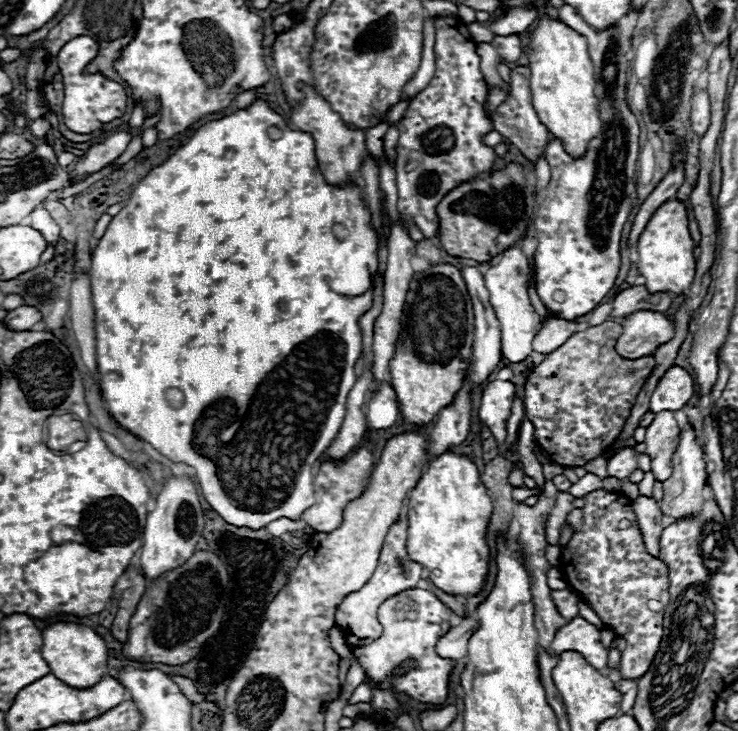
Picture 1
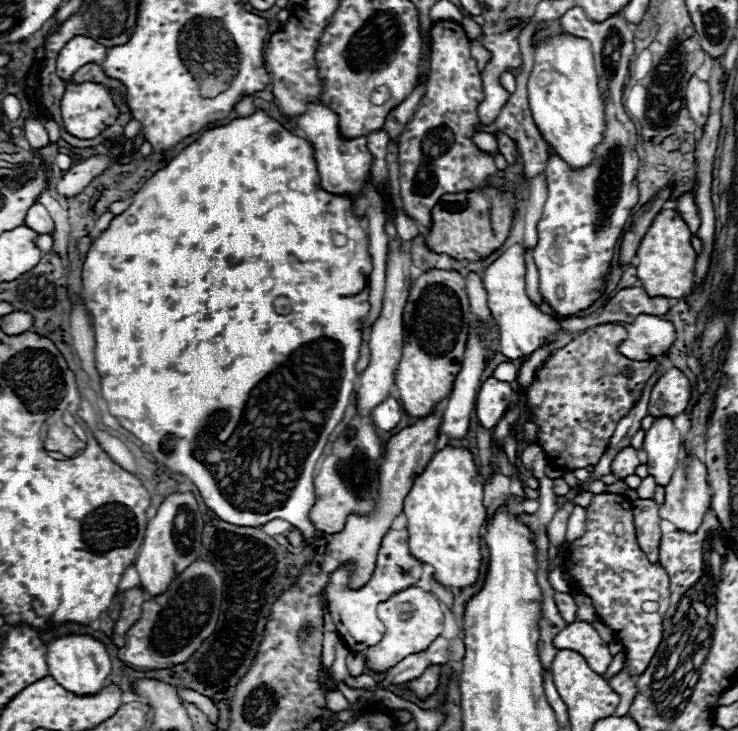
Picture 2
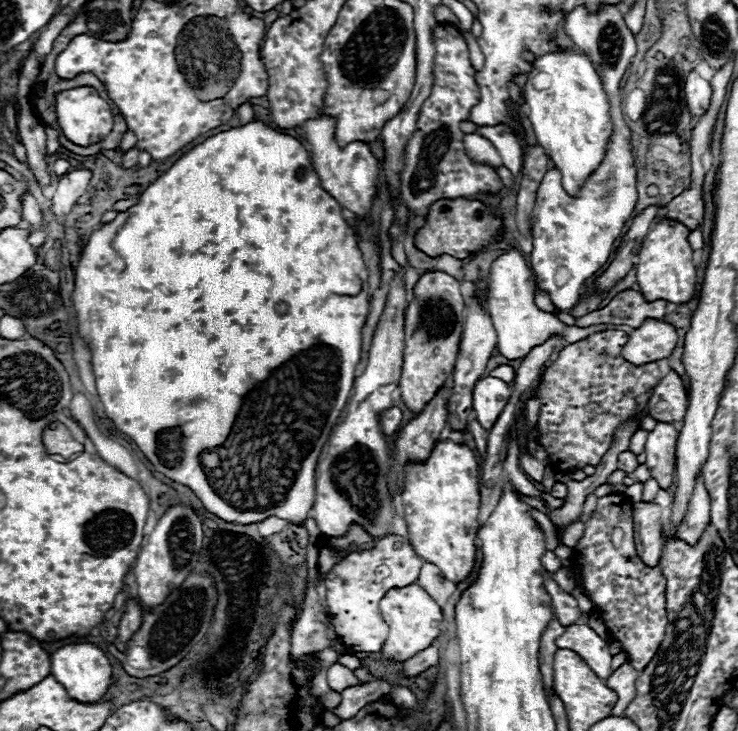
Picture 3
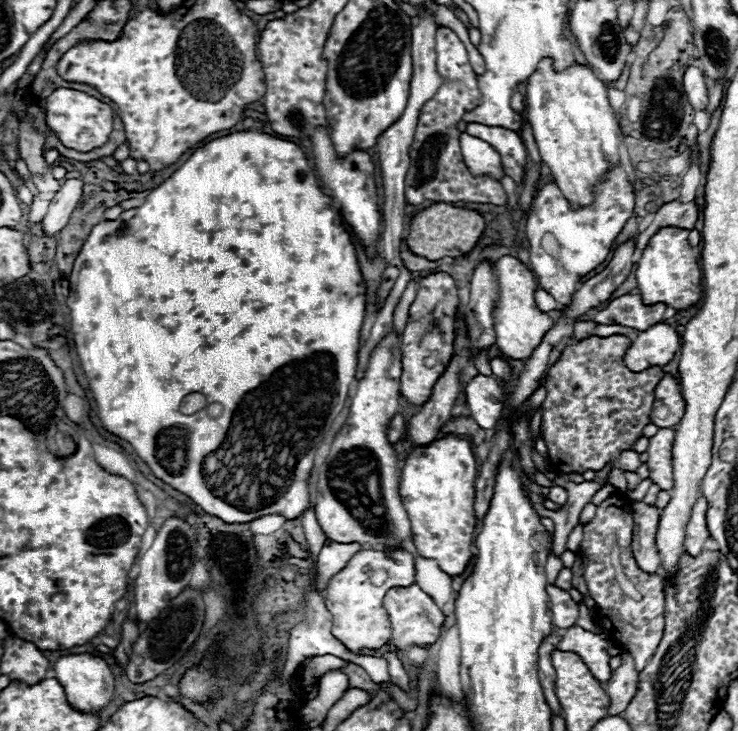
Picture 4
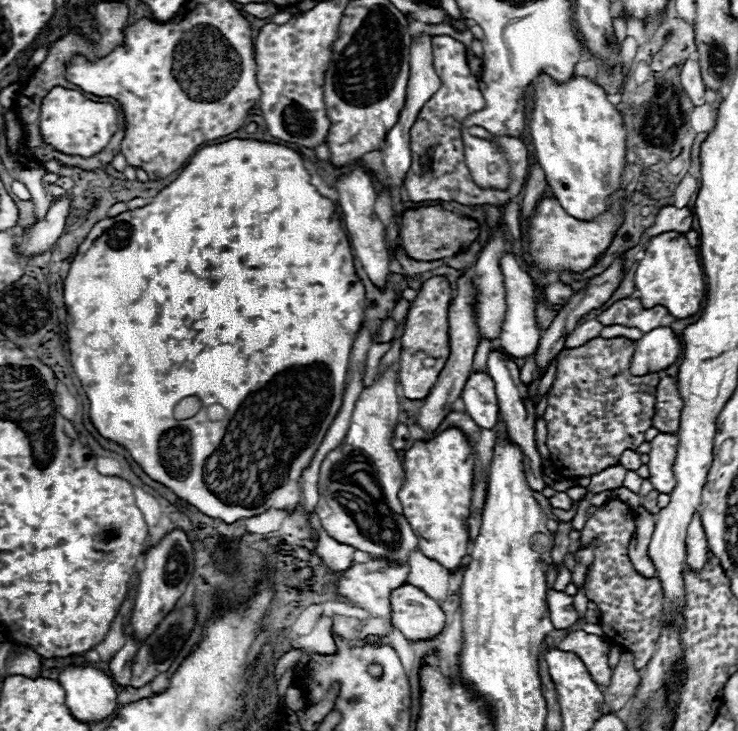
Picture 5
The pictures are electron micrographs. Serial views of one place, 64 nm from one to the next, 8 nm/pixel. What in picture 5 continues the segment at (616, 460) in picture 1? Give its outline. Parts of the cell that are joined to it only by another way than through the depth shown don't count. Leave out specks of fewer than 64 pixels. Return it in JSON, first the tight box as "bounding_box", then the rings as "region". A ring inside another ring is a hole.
{"bounding_box":[618,450,642,470],"region":[[[628,450],[628,452],[622,454],[622,458],[620,458],[618,464],[624,466],[626,470],[638,470],[638,468],[642,466],[642,462],[640,462],[640,454],[634,452],[634,450]]]}

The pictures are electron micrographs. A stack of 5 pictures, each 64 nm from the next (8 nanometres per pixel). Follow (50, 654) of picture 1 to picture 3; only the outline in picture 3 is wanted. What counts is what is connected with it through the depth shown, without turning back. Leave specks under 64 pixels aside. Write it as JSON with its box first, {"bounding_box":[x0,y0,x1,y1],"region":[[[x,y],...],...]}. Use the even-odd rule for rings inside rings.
{"bounding_box":[50,642,112,702],"region":[[[70,642],[56,648],[56,652],[50,656],[50,674],[66,688],[66,692],[74,700],[92,702],[92,700],[102,700],[102,696],[106,694],[112,680],[112,664],[102,652],[102,648],[98,648],[96,644]]]}

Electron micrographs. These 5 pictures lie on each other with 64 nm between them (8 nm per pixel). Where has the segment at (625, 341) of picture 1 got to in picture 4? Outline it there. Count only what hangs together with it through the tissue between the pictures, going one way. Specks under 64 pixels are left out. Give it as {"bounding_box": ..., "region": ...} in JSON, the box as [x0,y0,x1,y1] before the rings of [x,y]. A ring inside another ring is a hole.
{"bounding_box":[624,324,680,372],"region":[[[654,324],[632,340],[632,346],[624,354],[624,364],[632,368],[634,372],[642,372],[644,368],[656,364],[668,364],[676,352],[680,350],[680,338],[676,330],[668,324]]]}

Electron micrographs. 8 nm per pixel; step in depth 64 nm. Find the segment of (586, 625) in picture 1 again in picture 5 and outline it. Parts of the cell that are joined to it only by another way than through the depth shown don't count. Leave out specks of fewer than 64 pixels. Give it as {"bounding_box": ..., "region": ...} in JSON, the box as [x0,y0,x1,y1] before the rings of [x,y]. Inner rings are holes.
{"bounding_box":[556,630,612,686],"region":[[[574,630],[562,642],[558,642],[556,648],[564,652],[574,652],[584,662],[596,684],[600,686],[610,684],[612,678],[612,668],[608,666],[610,644],[602,636],[586,634],[584,630]]]}

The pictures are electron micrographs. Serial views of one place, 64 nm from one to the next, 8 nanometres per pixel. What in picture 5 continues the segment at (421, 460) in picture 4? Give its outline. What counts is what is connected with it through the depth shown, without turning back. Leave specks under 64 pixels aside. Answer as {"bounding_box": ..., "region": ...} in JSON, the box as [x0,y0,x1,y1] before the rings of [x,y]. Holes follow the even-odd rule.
{"bounding_box":[398,428,472,572],"region":[[[448,428],[430,440],[418,440],[404,454],[404,484],[398,494],[404,508],[404,516],[418,538],[420,552],[426,558],[440,562],[450,572],[458,570],[462,558],[468,554],[468,516],[472,484],[472,446],[466,434],[462,434],[456,428]]]}

